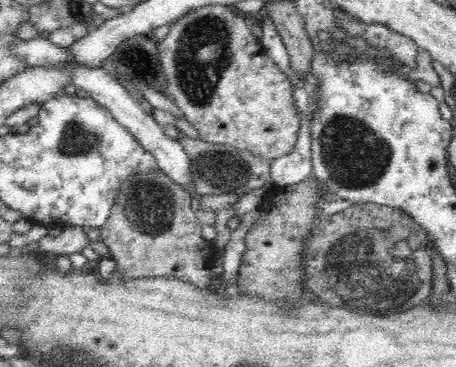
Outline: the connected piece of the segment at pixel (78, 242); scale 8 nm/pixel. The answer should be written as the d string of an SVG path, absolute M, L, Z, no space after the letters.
M64 227L62 232L54 237L46 235L37 242L38 253L69 255L79 252L88 245L88 238L82 227Z

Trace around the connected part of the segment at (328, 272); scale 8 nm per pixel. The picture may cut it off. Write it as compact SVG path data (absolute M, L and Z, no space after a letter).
M354 203L353 206L320 219L316 228L314 228L309 241L307 242L307 251L305 252L305 280L306 288L310 292L314 292L316 296L320 296L326 304L330 304L332 308L348 308L350 312L356 314L396 314L396 312L406 312L410 310L410 306L418 306L418 304L425 304L432 292L432 276L433 276L433 258L429 253L429 240L426 236L426 231L420 228L418 223L412 221L412 217L396 207L389 207L384 205L377 205L374 203L366 204Z

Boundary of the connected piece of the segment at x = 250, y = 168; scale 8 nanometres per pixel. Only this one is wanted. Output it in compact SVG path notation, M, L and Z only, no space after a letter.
M180 134L178 138L184 151L190 157L190 172L192 172L192 182L180 184L182 188L187 188L188 192L197 195L214 194L236 194L238 198L248 194L256 188L262 188L269 182L271 176L271 161L256 156L249 150L233 147L232 145L214 144L206 142L200 138L193 138L185 134Z

